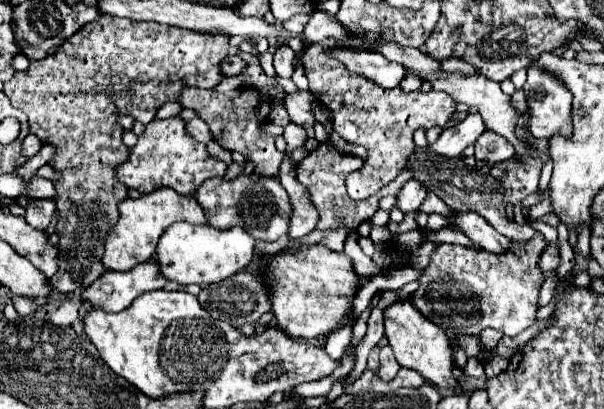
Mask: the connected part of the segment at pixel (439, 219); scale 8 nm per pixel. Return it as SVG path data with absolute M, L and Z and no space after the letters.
M432 213L428 215L427 225L425 228L420 228L421 230L431 229L439 230L440 228L450 224L450 221L440 214Z

